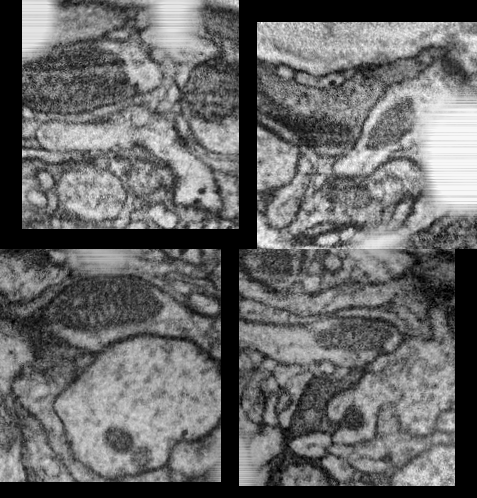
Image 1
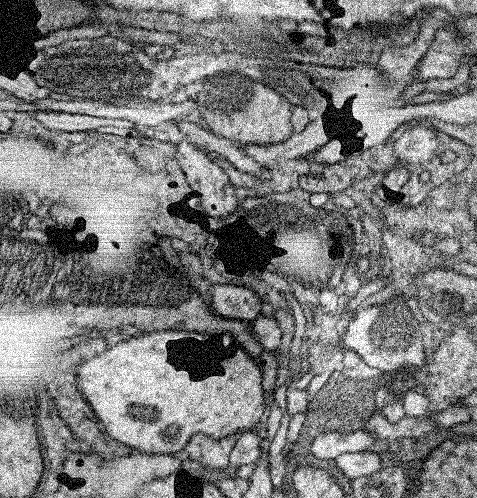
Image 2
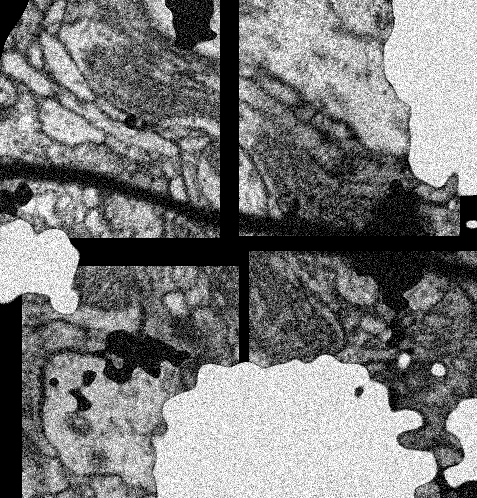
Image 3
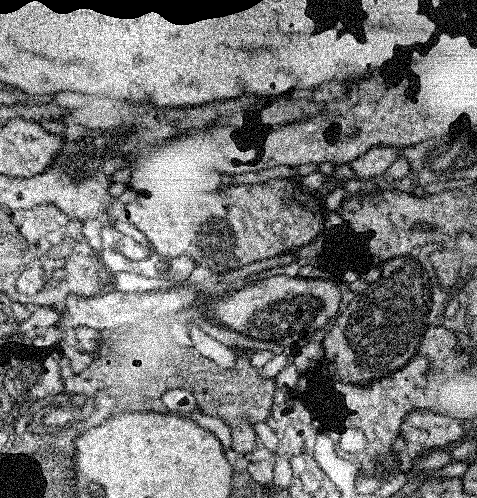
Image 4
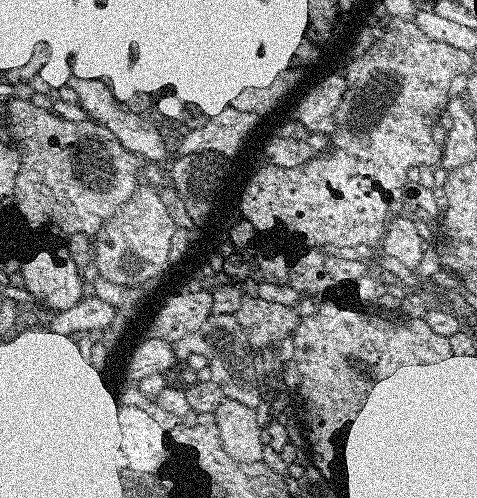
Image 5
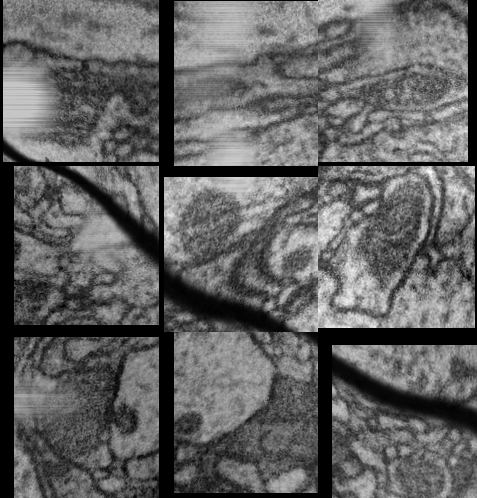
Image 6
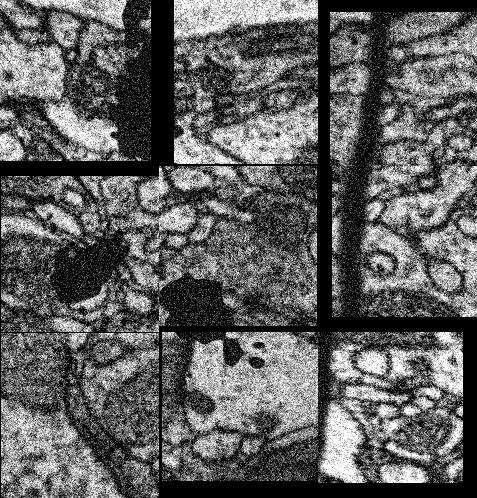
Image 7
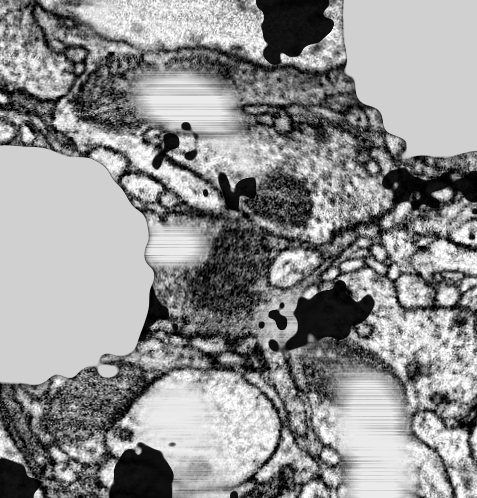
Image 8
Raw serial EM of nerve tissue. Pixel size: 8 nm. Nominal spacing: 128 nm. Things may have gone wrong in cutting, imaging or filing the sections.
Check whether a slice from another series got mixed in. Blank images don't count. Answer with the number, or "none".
5

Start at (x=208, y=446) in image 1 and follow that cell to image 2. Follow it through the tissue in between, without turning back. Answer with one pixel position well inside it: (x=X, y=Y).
(x=216, y=455)

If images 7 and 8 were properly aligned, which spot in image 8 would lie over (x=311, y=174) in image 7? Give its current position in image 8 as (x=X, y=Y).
(x=276, y=198)

